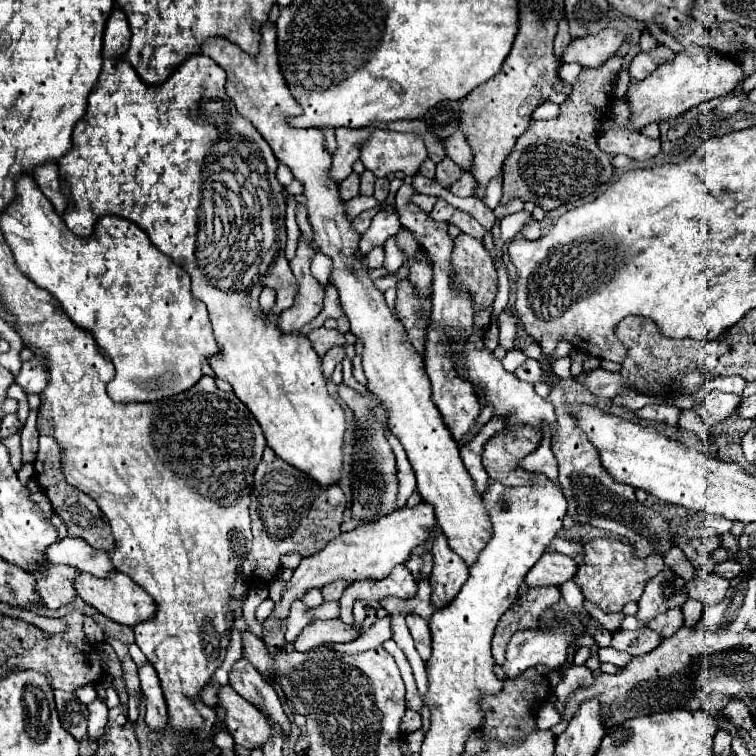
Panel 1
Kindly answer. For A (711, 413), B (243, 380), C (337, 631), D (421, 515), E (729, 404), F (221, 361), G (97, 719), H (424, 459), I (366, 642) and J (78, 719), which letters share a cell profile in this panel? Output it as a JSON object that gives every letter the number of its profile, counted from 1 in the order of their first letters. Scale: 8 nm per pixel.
{"A":1,"B":2,"C":3,"D":4,"E":1,"F":2,"G":5,"H":6,"I":7,"J":8}

